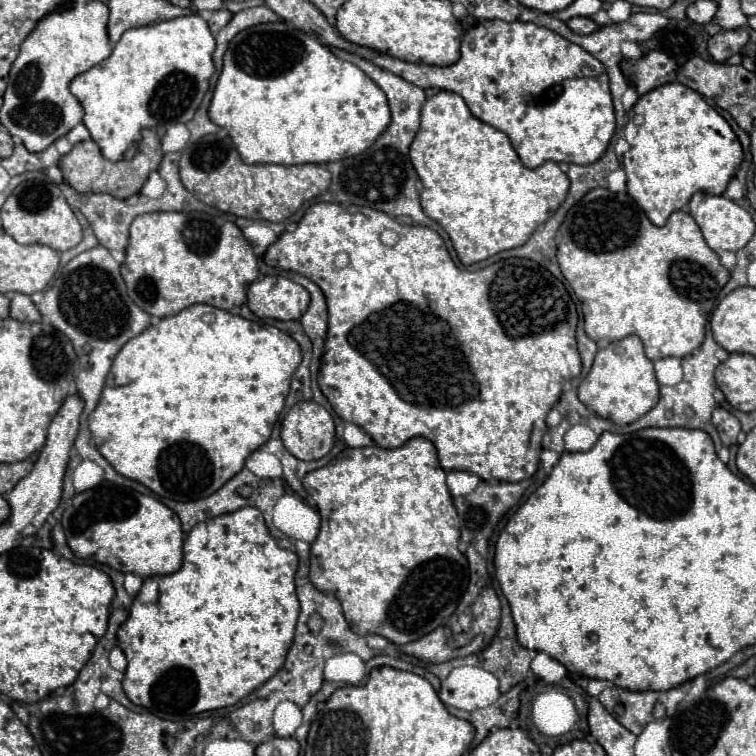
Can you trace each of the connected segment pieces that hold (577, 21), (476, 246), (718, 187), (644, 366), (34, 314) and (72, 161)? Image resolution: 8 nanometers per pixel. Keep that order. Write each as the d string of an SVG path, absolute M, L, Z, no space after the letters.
M571 18L567 26L577 34L593 34L599 28L591 18Z
M437 92L421 110L421 128L411 144L411 162L423 182L423 212L445 228L461 264L469 266L503 250L523 246L535 228L547 222L569 192L569 178L557 162L545 162L539 168L525 168L511 146L507 134L477 120L465 100L455 92Z
M679 82L663 84L643 94L627 114L627 118L625 138L631 144L631 150L623 156L623 170L627 172L627 192L655 226L665 226L667 218L675 210L681 210L695 192L717 196L723 194L729 180L737 174L737 168L743 162L741 142L729 122L715 108L711 108L701 94L689 90L687 86L681 86Z
M627 336L599 350L591 372L579 386L579 400L601 418L619 426L631 424L647 414L659 402L659 382L655 378L653 362L643 352L643 342L637 336Z
M13 294L11 296L11 318L19 322L39 322L41 314L33 304L31 296L27 294Z
M143 130L143 140L139 144L139 152L131 160L111 162L111 160L103 158L99 146L93 140L85 140L85 142L75 144L73 150L61 158L59 168L63 172L65 182L73 190L77 190L81 194L87 194L87 192L107 192L107 194L113 194L115 198L125 200L125 198L129 198L133 194L139 194L139 190L145 184L149 172L157 170L161 160L163 160L163 150L161 150L157 134L153 130Z

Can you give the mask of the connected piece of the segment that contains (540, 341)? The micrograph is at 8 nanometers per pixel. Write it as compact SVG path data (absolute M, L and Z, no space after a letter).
M317 202L297 224L295 232L283 232L277 242L273 242L265 252L265 264L281 270L293 270L309 280L313 280L327 298L329 308L329 332L325 340L325 354L319 372L319 388L331 402L333 410L345 422L357 424L365 430L377 446L381 448L399 448L409 438L423 436L431 440L437 448L438 460L445 472L465 470L473 472L483 480L505 480L519 482L531 478L539 466L541 438L547 432L545 418L553 404L559 400L563 384L581 374L581 358L575 342L577 328L577 310L565 286L543 266L527 258L509 258L495 262L487 268L469 272L459 270L451 260L443 238L427 226L407 226L389 218L385 212L373 210L367 206L341 206L333 202Z

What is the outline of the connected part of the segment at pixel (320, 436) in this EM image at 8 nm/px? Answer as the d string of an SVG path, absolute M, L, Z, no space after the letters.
M317 402L295 404L281 422L281 440L299 460L323 458L335 444L335 422Z

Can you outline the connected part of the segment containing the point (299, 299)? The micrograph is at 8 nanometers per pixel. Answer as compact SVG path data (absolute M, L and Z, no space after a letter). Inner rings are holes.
M263 276L249 286L247 306L259 318L299 320L309 306L309 292L285 276Z

